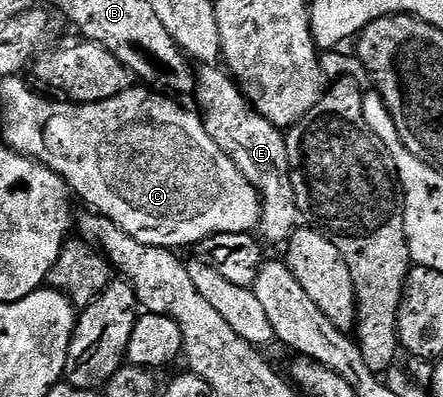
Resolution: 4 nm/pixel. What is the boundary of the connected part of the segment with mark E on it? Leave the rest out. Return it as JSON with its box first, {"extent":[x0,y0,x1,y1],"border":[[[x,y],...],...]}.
{"extent":[194,64,301,244],"border":[[[203,64],[198,67],[195,75],[194,101],[199,101],[197,105],[198,113],[201,115],[207,131],[213,141],[218,143],[220,149],[226,151],[237,164],[239,171],[255,185],[259,191],[261,199],[261,213],[259,216],[259,226],[263,230],[262,237],[268,238],[271,242],[286,244],[295,235],[297,227],[300,225],[299,217],[301,211],[295,202],[295,189],[291,183],[291,165],[289,164],[289,152],[287,151],[287,135],[280,127],[272,124],[261,112],[255,110],[251,101],[243,95],[239,89],[238,82],[231,77],[226,69],[213,64]]]}

